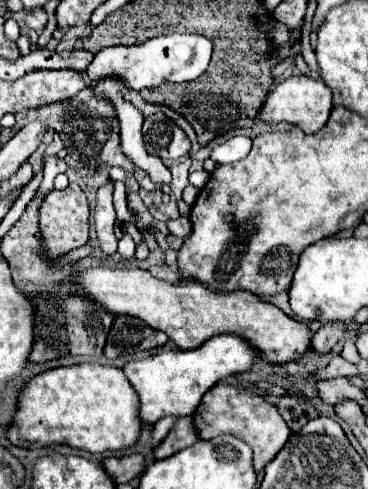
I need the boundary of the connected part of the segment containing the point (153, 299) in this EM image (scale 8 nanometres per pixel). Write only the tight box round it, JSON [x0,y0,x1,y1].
[66,267,312,365]

